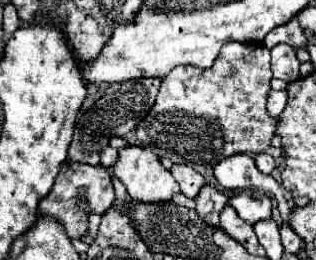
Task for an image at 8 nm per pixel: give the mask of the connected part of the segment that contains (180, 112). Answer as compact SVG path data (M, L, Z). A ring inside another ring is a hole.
M230 41L222 47L212 67L208 69L176 67L174 71L170 71L170 75L162 79L162 87L158 91L154 107L150 109L146 119L142 119L142 123L138 123L136 127L136 141L146 149L156 149L158 153L164 155L176 153L190 163L210 165L210 167L236 153L246 153L246 155L264 153L268 151L280 121L280 117L270 117L266 109L268 93L272 91L270 81L272 81L270 49L266 49L260 43Z

